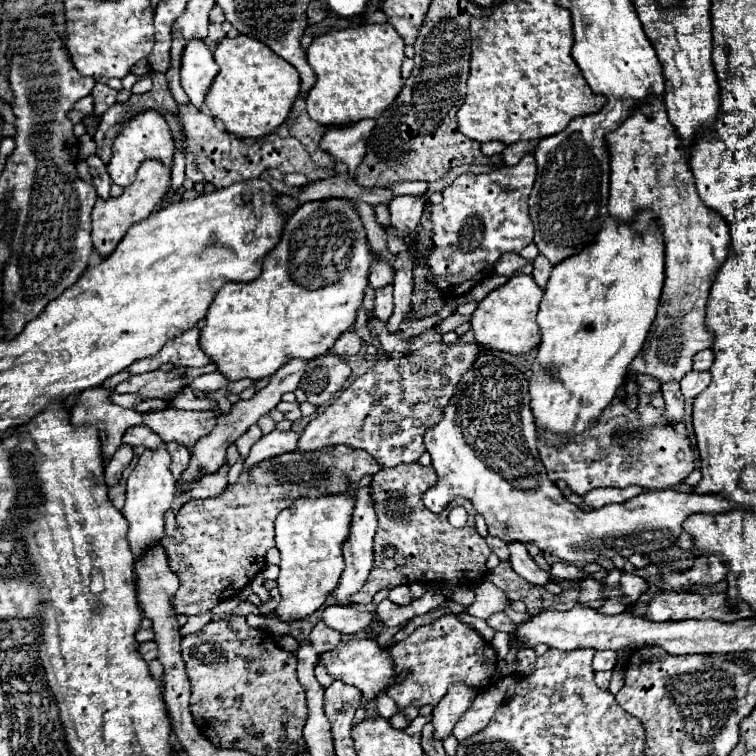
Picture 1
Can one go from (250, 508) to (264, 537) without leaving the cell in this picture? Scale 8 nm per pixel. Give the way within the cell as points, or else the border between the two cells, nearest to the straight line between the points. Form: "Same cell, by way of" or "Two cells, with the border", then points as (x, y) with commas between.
Same cell, by way of (259, 535)

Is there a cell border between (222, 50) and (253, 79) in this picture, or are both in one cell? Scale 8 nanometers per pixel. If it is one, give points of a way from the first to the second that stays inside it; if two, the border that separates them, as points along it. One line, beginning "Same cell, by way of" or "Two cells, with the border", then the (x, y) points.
Same cell, by way of (235, 69)

